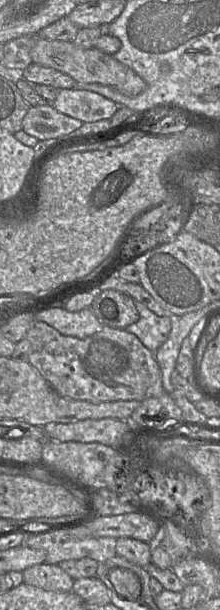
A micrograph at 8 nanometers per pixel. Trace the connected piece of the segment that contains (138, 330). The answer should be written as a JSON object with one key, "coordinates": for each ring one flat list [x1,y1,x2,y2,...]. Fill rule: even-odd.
{"coordinates":[[134,300,139,313,139,320,125,328,136,335,144,346,155,352,168,338,171,331,171,320,160,317,149,310,142,302]]}

